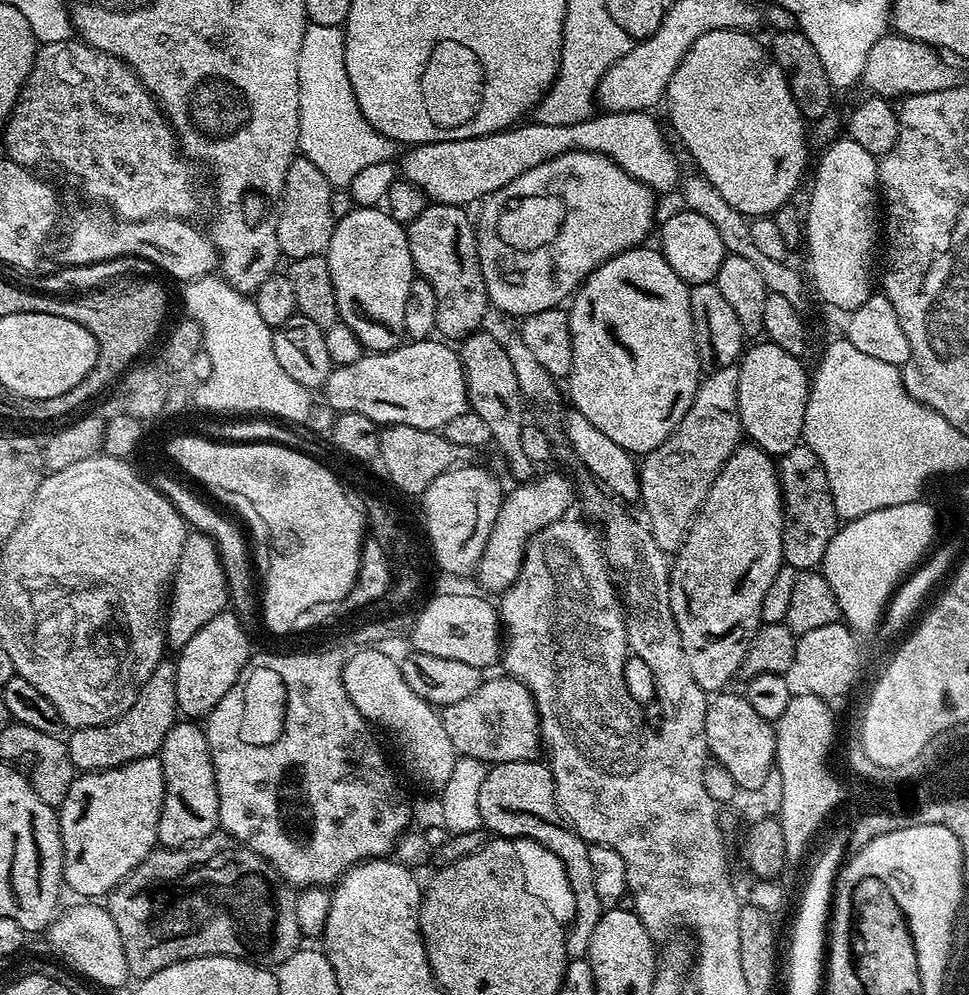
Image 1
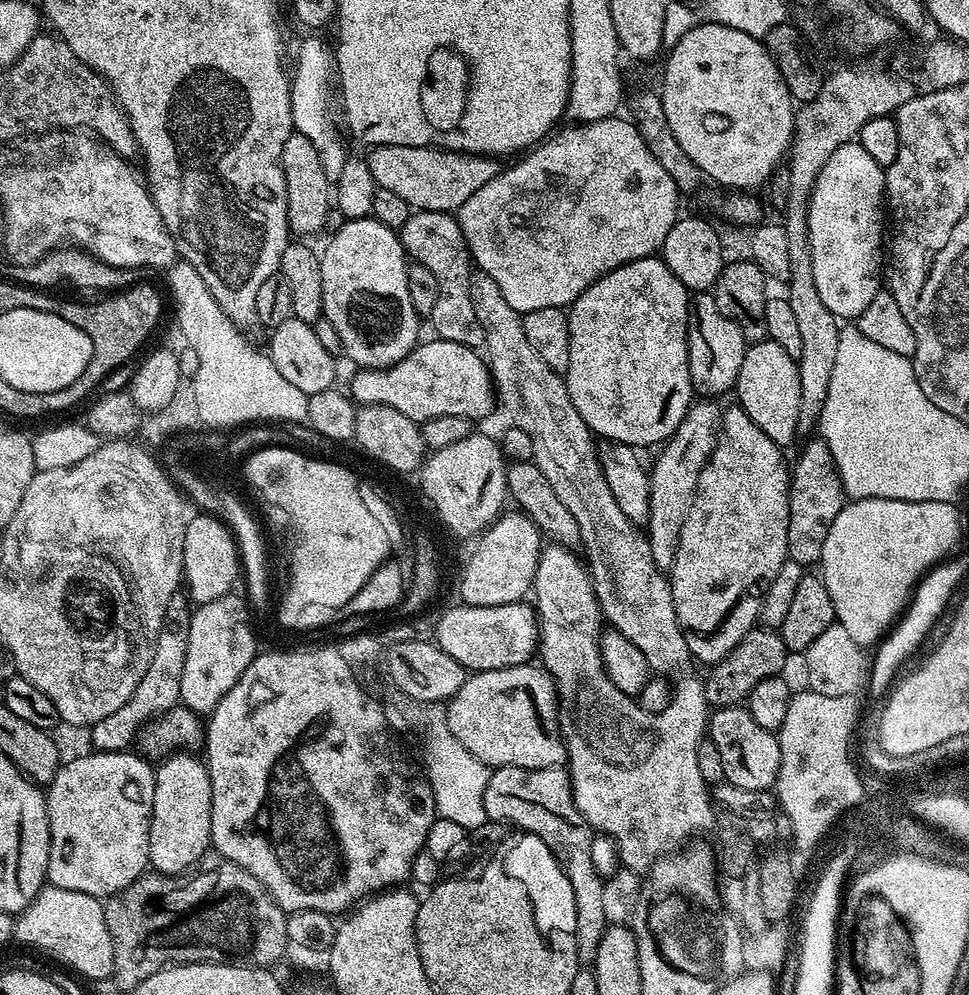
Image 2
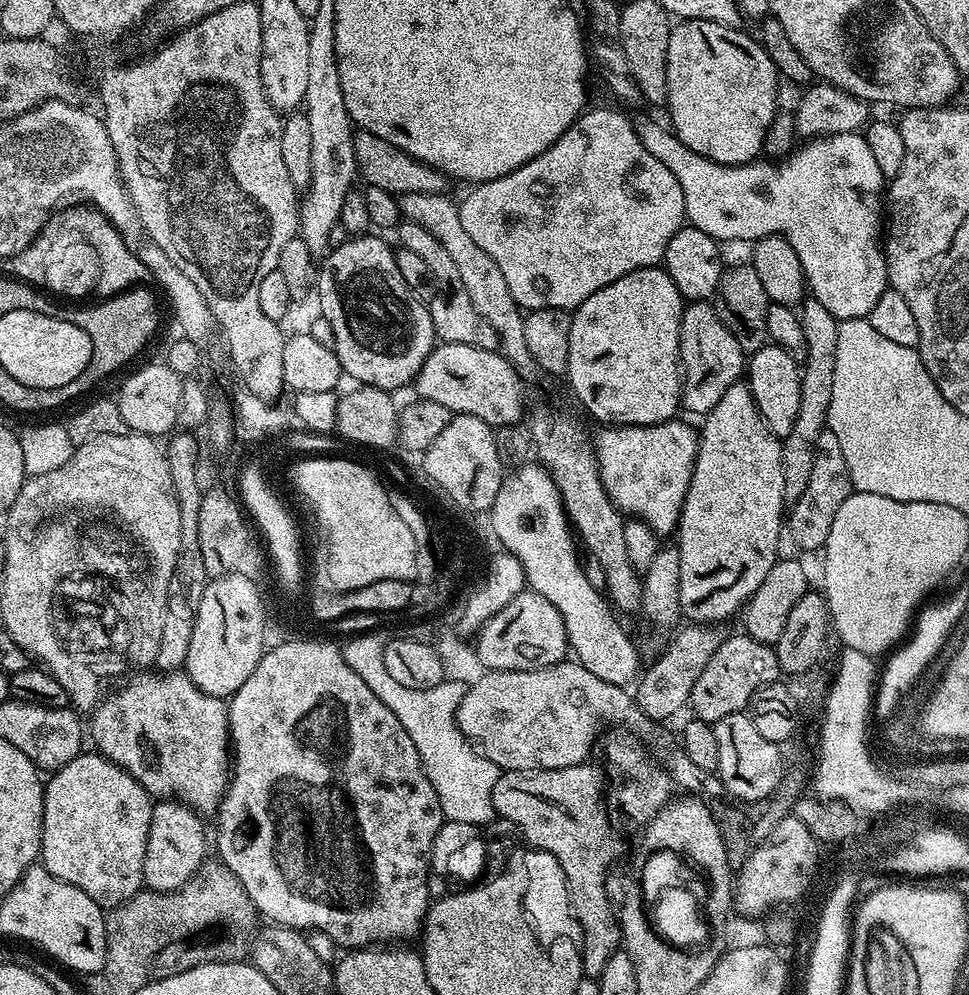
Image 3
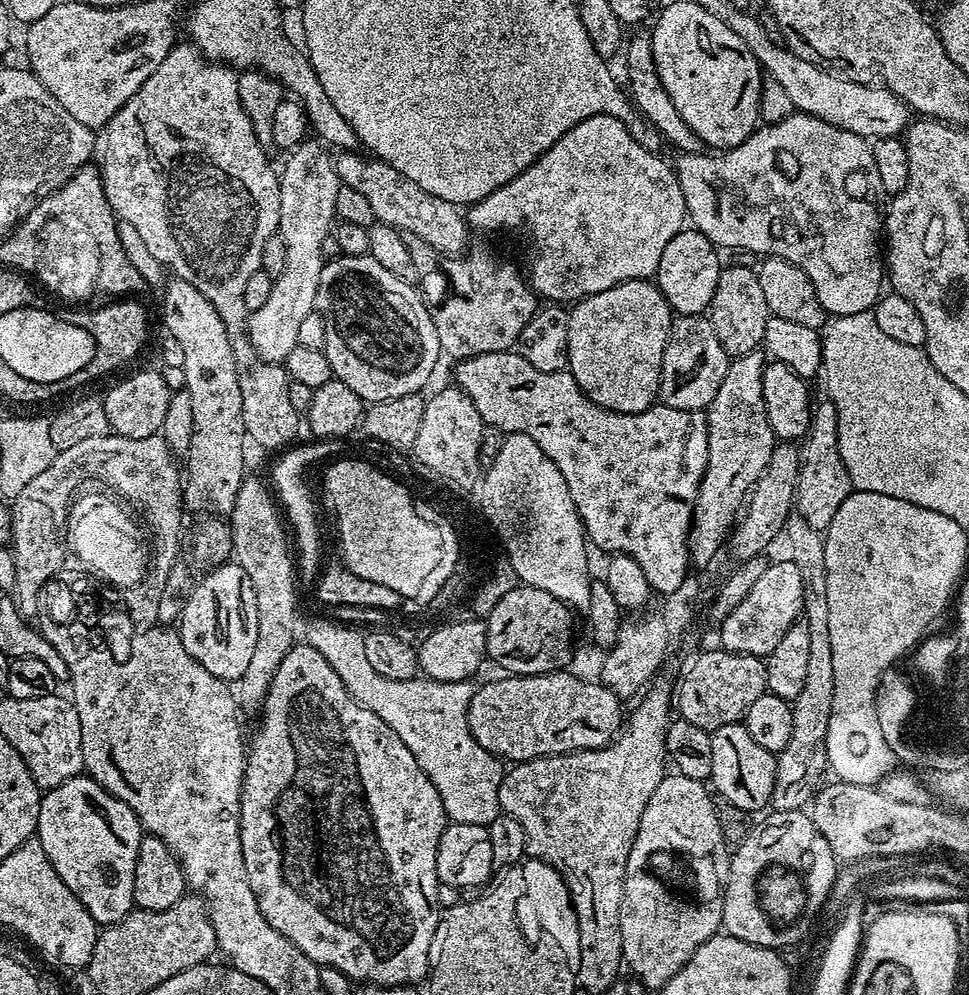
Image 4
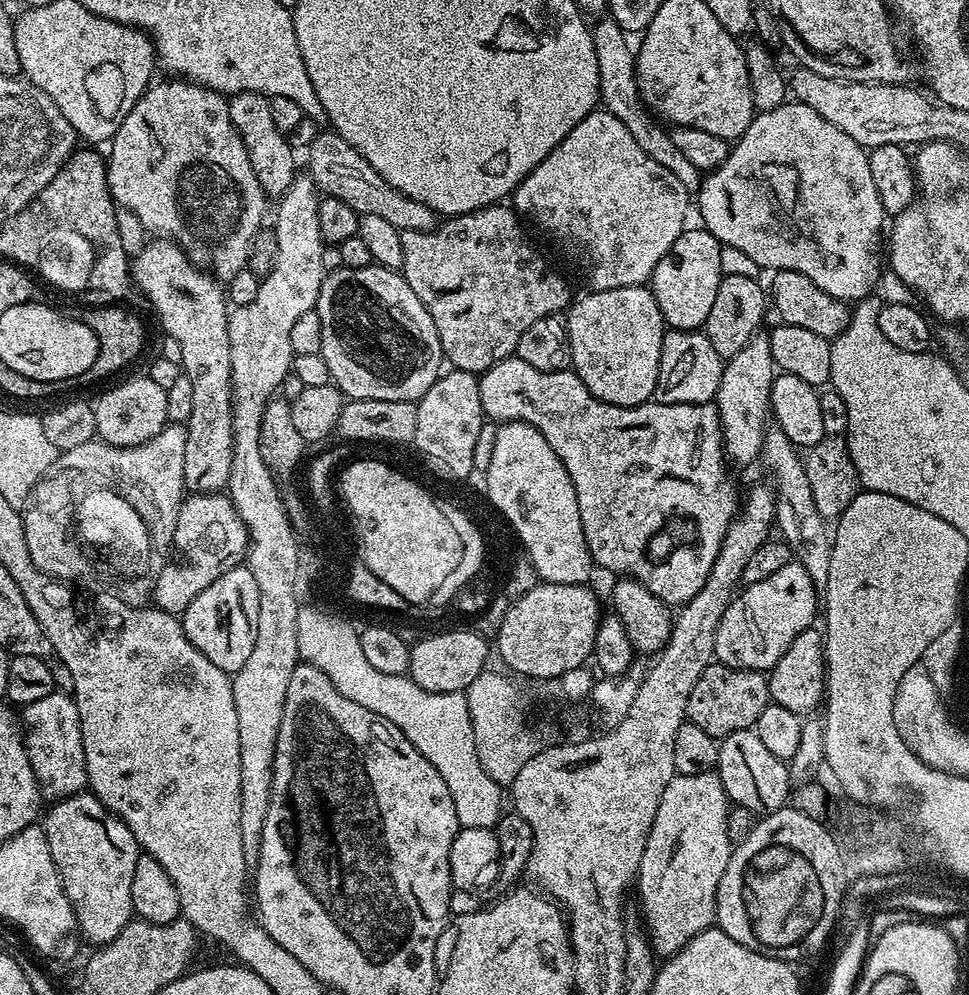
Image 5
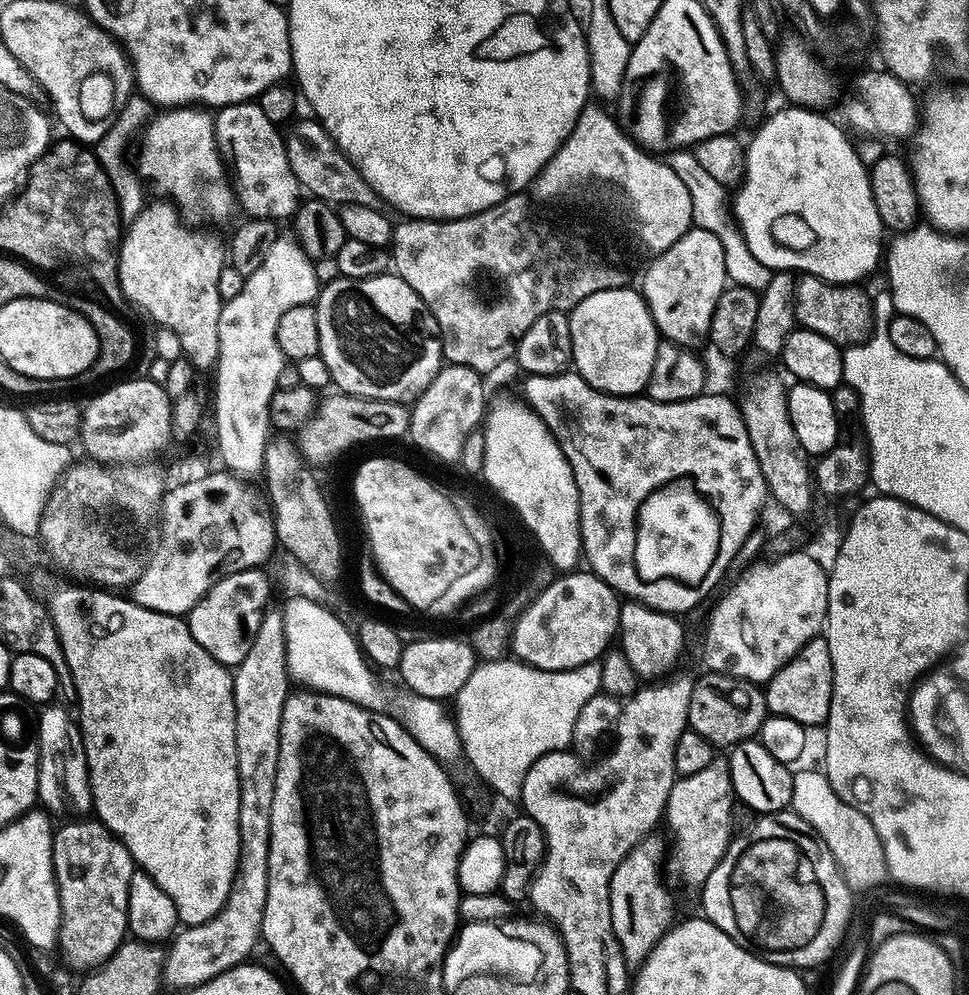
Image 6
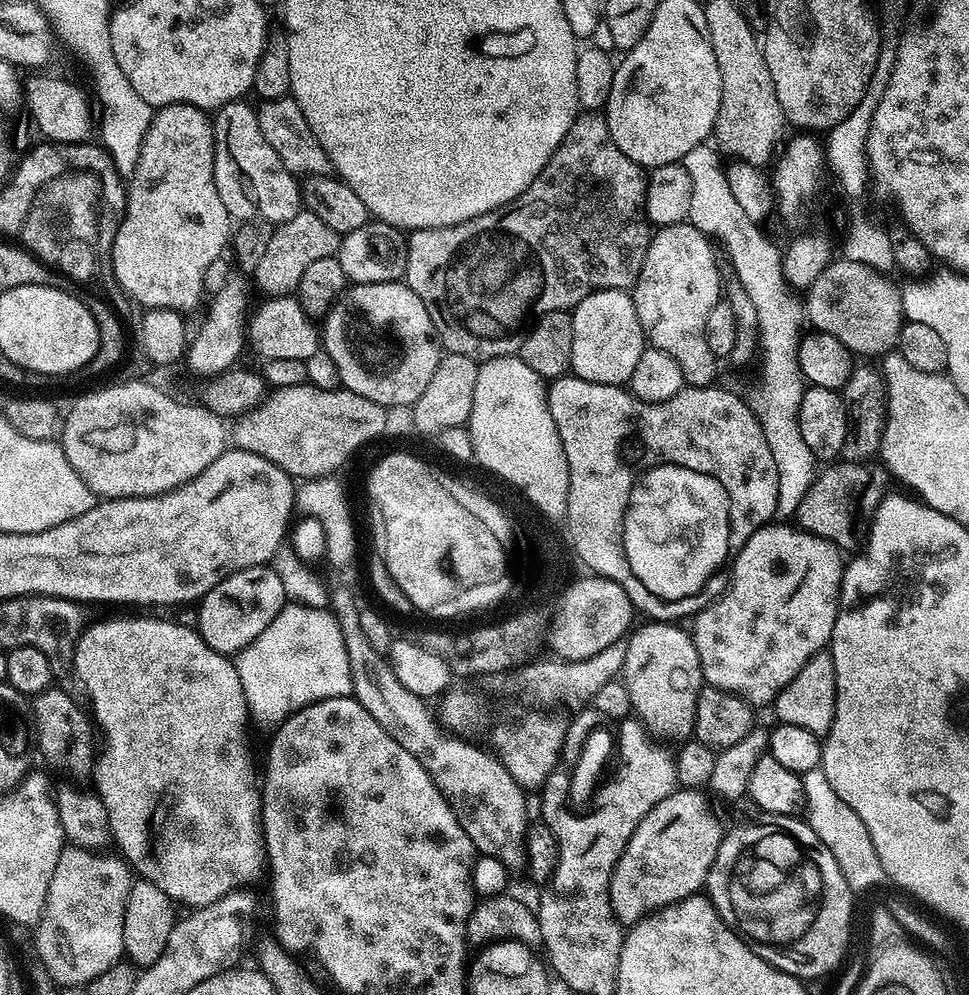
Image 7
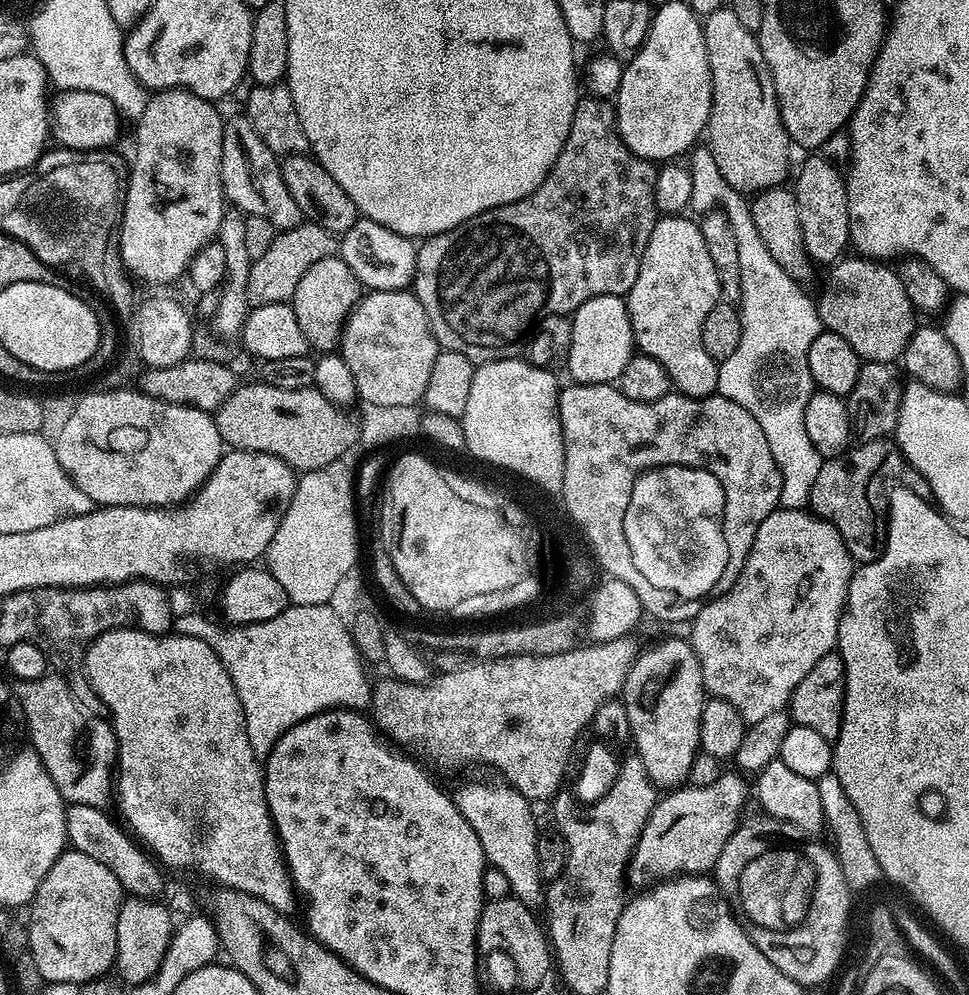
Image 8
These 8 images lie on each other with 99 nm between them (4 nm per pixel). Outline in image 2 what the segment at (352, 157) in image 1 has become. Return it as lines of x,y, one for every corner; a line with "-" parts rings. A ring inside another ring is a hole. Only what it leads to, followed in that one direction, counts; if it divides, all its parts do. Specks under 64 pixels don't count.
308,34
300,44
300,53
296,56
296,72
291,73
292,81
292,127
301,132
310,142
314,142
314,150
318,150
318,158
322,162
322,170
329,182
336,182
342,168
349,158
349,149
344,149
344,140
332,122
332,92
328,83
334,80
334,52
323,40
323,35

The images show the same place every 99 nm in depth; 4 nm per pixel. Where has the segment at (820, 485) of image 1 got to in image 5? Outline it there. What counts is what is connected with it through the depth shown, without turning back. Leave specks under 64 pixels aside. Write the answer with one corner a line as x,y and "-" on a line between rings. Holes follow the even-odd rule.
824,390
820,392
820,405
822,406
824,437
819,446
807,449
803,462
806,478
810,478
810,491
814,494
814,506
818,506
818,514
822,514
824,520
832,522
846,510
846,506
850,506
850,502
861,491
862,485
854,462
848,453
846,402
834,390

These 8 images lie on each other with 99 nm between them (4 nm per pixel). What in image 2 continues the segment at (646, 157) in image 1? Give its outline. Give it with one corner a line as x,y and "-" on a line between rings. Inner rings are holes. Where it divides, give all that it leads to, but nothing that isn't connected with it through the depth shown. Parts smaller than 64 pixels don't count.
378,144
369,152
366,159
377,188
399,194
413,210
421,212
455,213
470,194
482,190
502,171
493,157
451,152
448,148

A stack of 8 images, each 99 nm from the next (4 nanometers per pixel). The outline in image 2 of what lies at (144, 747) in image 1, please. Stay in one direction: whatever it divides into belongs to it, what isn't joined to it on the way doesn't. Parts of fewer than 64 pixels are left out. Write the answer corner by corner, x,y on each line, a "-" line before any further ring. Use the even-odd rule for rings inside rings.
183,591
175,592
170,598
168,607
165,609
165,622
162,626
161,636
157,642
157,652
150,661
141,681
138,682
137,689
134,690
133,696
121,709
116,713
110,714
109,717
97,722
90,728
92,734
91,747
98,752
123,752
133,747
132,743
137,743
142,729
149,722
156,719
157,716
164,715
170,709
180,704
180,687
182,686
182,666
186,666
186,646
188,645
188,621
190,619
190,601

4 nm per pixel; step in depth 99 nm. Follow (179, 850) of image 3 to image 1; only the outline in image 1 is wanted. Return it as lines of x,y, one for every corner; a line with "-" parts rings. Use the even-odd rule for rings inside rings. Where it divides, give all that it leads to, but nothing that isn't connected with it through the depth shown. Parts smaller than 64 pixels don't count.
177,722
160,747
158,759
164,771
164,801
156,838
165,848
199,845
201,840
209,839
217,831
220,822
220,799
208,749
208,734
196,724
199,723

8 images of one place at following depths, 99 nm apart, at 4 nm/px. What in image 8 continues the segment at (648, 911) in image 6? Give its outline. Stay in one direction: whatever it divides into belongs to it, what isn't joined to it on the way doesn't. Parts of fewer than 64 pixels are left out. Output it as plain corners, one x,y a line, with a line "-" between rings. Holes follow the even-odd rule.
723,771
706,787
688,784
657,799
628,861
626,882
631,889
646,890
681,875
703,875
715,867
726,842
739,827
744,804
750,798
747,779
731,771

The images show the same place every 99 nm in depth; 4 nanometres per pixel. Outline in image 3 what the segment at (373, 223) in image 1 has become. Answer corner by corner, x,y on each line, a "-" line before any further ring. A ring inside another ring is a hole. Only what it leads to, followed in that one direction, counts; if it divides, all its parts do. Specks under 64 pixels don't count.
371,234
353,235
342,246
331,249
319,261
318,271
314,276
314,292
320,299
319,315
330,322
330,330
334,330
334,348
338,354
338,362
343,375
348,376
357,385
369,384
375,388
397,390
403,384
411,385
426,362
437,343
436,331
432,325
432,314
424,308
419,299
402,282
402,274
398,274
396,255
388,249
384,240

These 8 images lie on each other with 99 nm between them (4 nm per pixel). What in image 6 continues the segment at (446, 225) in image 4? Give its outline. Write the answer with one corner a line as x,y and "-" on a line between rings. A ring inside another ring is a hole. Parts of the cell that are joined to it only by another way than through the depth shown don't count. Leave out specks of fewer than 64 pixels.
315,118
307,119
297,119
287,129
289,132
286,132
286,154
290,158
290,170
294,170
294,178
298,178
301,189
309,197
326,200
333,206
357,204
377,207
376,191
364,181
360,171
340,153
340,147
330,138
330,134
326,134
320,121

